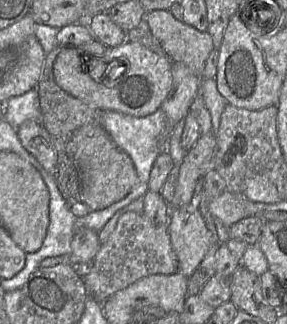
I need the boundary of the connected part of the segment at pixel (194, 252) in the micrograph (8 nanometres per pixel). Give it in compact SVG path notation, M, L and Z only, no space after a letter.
M195 202L171 211L169 235L178 260L178 272L191 276L212 243L212 236Z

